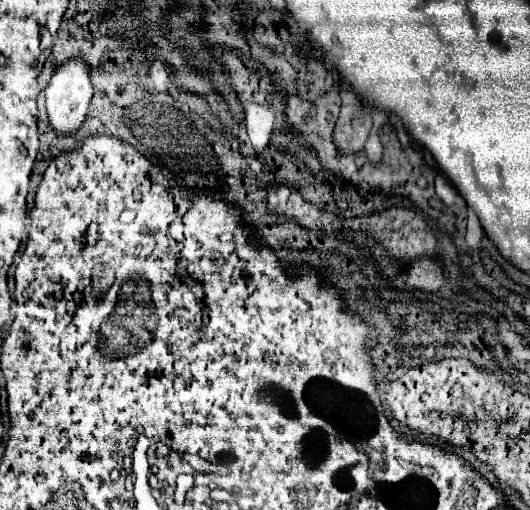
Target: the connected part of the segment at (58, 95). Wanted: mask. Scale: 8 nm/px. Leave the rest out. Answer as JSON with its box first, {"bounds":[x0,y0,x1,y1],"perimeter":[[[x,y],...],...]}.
{"bounds":[45,59,93,137],"perimeter":[[[71,59],[69,63],[65,63],[53,77],[51,83],[45,89],[45,99],[47,99],[47,115],[49,115],[49,127],[61,135],[61,137],[69,137],[73,133],[79,131],[79,127],[85,121],[87,115],[87,107],[89,101],[93,97],[93,87],[89,83],[89,71],[85,61],[81,59]]]}

